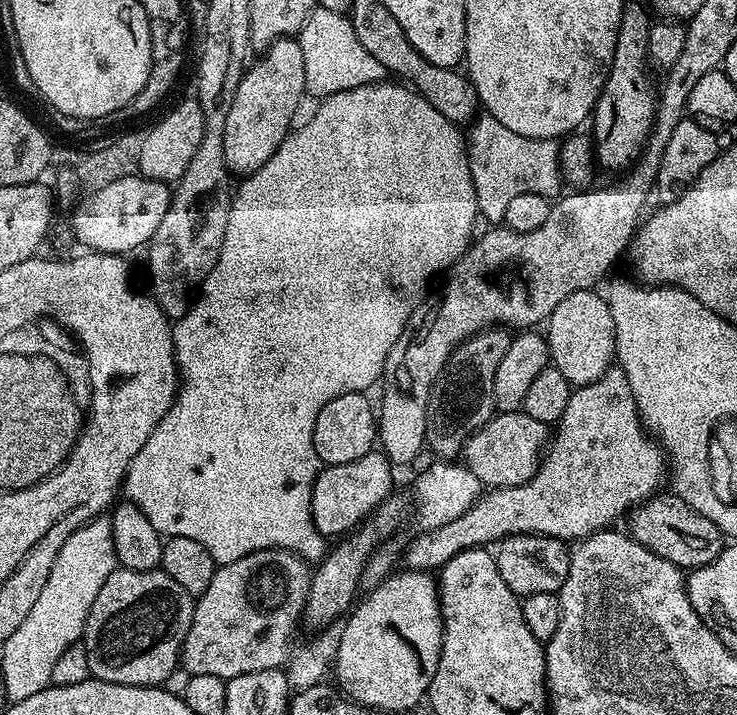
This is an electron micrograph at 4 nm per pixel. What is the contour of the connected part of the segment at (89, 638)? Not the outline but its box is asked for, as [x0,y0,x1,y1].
[82,567,195,688]

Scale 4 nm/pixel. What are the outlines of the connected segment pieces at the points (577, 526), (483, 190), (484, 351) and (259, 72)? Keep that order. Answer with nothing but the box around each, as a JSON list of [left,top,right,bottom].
[[402,366,666,573],[466,112,562,223],[428,326,513,458],[224,38,305,174]]

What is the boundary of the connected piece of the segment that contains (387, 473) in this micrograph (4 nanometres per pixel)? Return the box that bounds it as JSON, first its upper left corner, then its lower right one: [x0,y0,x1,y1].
[312,451,394,538]

